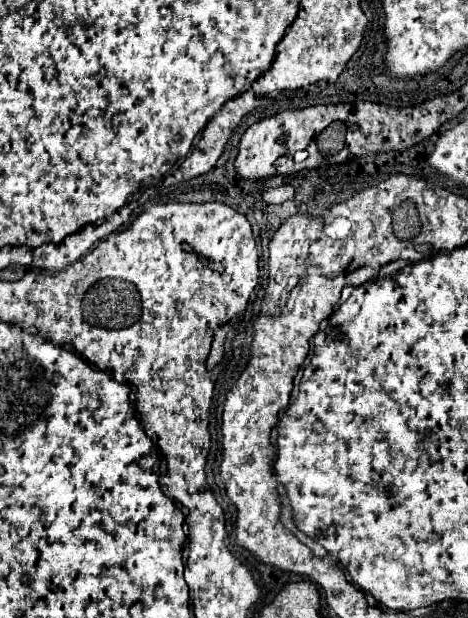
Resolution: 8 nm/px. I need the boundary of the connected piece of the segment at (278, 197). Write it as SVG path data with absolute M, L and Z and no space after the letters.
M281 184L277 188L267 188L267 190L261 190L261 198L263 202L267 204L283 204L285 200L293 198L295 196L295 190L291 184Z

